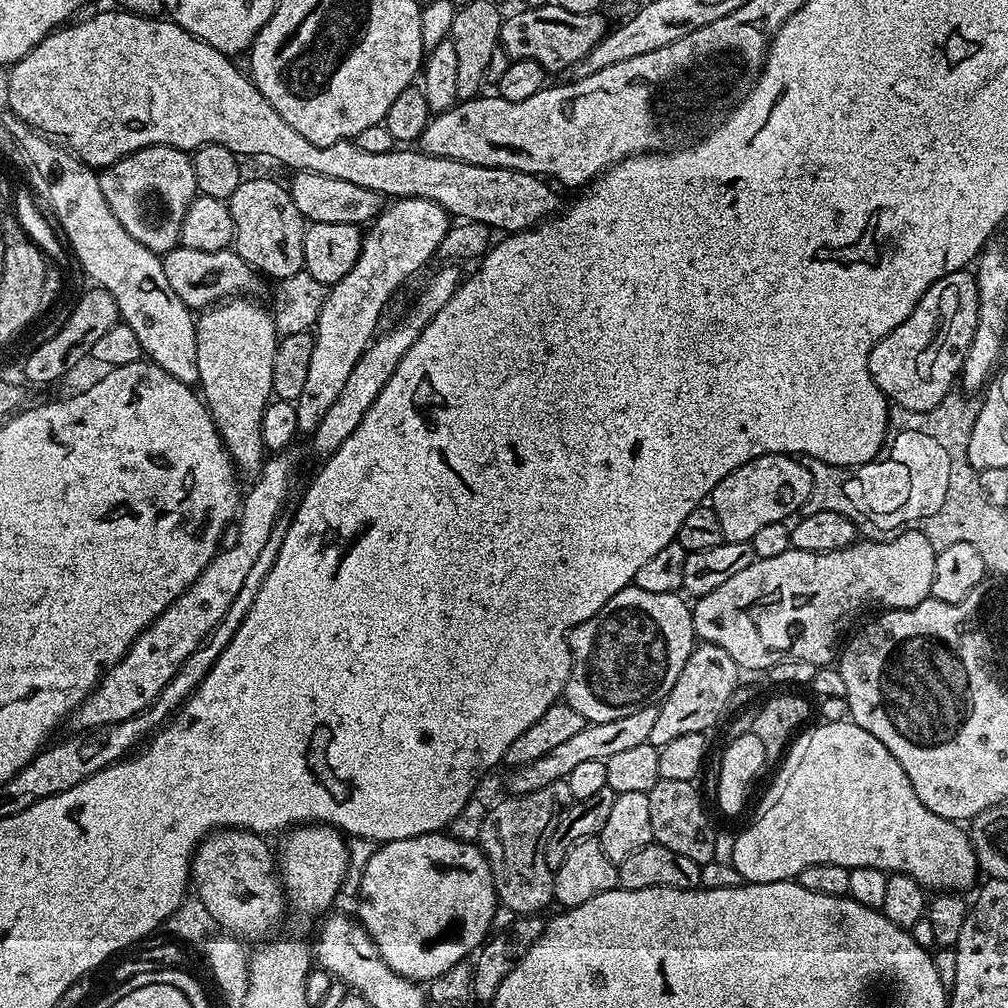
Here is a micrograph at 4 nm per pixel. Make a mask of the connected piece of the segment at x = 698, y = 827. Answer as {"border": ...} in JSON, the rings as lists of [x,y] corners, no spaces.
{"border":[[[661,779],[647,794],[650,798],[650,830],[653,841],[701,865],[716,859],[714,842],[717,829],[712,828],[712,820],[700,801],[700,792],[696,786],[691,780]]]}

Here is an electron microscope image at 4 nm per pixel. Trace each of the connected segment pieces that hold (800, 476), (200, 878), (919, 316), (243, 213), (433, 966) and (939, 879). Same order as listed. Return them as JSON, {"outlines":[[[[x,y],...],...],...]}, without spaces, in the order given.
{"outlines":[[[[782,452],[766,454],[726,474],[726,478],[714,486],[710,507],[714,514],[718,514],[718,522],[722,522],[725,541],[734,544],[751,542],[762,526],[770,526],[770,522],[779,520],[787,521],[788,516],[795,517],[807,502],[811,484],[811,471],[807,463]]],[[[221,828],[208,833],[192,853],[190,884],[202,905],[210,912],[215,927],[245,942],[263,941],[271,937],[280,924],[286,909],[286,893],[281,877],[278,875],[278,862],[274,852],[268,849],[263,835],[247,832],[245,828]]],[[[971,271],[945,272],[914,310],[868,355],[870,378],[897,409],[934,410],[953,391],[978,326],[978,286]]],[[[264,176],[257,180],[244,178],[226,203],[230,218],[234,218],[234,250],[261,277],[273,276],[274,281],[281,282],[302,271],[306,221],[285,185],[283,188],[278,181]]],[[[443,831],[381,843],[366,864],[358,895],[359,923],[370,934],[378,954],[399,976],[431,982],[446,974],[455,963],[469,959],[489,935],[498,901],[492,871],[484,851],[475,843],[444,836]]],[[[851,719],[842,721],[830,721],[828,723],[820,722],[817,728],[809,727],[801,731],[793,739],[782,763],[779,765],[780,773],[776,780],[784,784],[784,789],[780,792],[780,797],[753,822],[749,828],[744,828],[741,832],[735,833],[734,854],[732,855],[732,864],[742,874],[745,882],[750,884],[765,884],[766,882],[778,882],[779,880],[790,880],[796,877],[806,866],[818,866],[819,864],[829,864],[830,866],[842,866],[843,868],[857,868],[858,866],[870,866],[886,873],[901,872],[910,878],[914,878],[925,890],[951,890],[953,893],[960,894],[976,880],[978,873],[978,861],[976,859],[976,849],[972,846],[972,837],[967,831],[964,832],[959,823],[954,820],[947,820],[922,806],[918,794],[914,794],[914,786],[910,786],[910,778],[906,778],[906,770],[898,766],[894,754],[874,738],[874,734],[866,734],[862,726],[852,723]]]]}

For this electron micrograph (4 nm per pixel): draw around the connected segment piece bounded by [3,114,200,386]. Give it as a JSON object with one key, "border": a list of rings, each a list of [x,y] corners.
{"border":[[[8,114],[3,120],[16,139],[23,159],[28,159],[38,179],[48,183],[48,200],[60,219],[59,231],[75,262],[77,260],[84,267],[95,287],[106,289],[114,298],[121,321],[138,334],[144,356],[166,370],[166,374],[178,378],[178,382],[199,385],[194,312],[185,306],[178,294],[174,294],[166,278],[163,259],[122,230],[122,222],[114,218],[102,194],[99,175],[80,161],[79,156],[55,139],[29,128],[17,116]]]}

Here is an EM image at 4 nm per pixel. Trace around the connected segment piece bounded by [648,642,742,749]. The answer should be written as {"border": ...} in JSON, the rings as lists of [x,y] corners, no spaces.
{"border":[[[697,643],[693,647],[690,658],[686,658],[686,666],[682,666],[682,674],[678,674],[678,682],[666,694],[658,705],[658,719],[653,726],[649,744],[662,749],[674,738],[682,738],[682,734],[694,734],[695,732],[707,733],[708,728],[716,724],[720,715],[725,715],[730,694],[741,683],[742,669],[739,664],[722,650],[722,646]]]}

